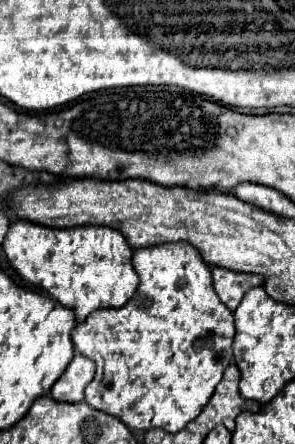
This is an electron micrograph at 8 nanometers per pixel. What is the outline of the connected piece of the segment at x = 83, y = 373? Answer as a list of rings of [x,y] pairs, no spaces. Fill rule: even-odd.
[[[75,354],[63,376],[51,388],[51,396],[61,402],[81,402],[87,384],[93,380],[95,364],[93,360]]]

